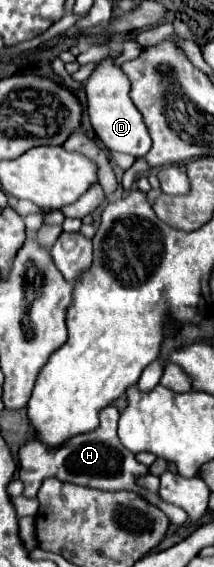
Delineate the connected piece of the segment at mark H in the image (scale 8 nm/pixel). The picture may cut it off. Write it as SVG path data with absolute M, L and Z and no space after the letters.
M108 405L104 409L100 409L100 425L90 431L90 433L82 433L76 435L72 439L68 439L66 443L58 445L58 447L46 447L46 443L42 443L38 437L28 439L20 449L18 449L18 477L24 483L24 497L36 497L40 485L44 479L48 477L56 477L60 481L68 481L68 483L76 483L76 485L84 485L84 487L92 487L92 489L102 489L102 491L118 491L118 489L132 489L140 495L144 495L150 503L154 503L156 507L160 507L168 519L172 521L172 525L180 527L184 525L184 521L188 519L186 511L168 503L162 503L156 493L144 491L142 487L136 485L136 479L140 475L148 473L148 467L140 465L134 459L134 453L128 451L118 435L116 435L116 427L118 427L118 409L114 405Z

